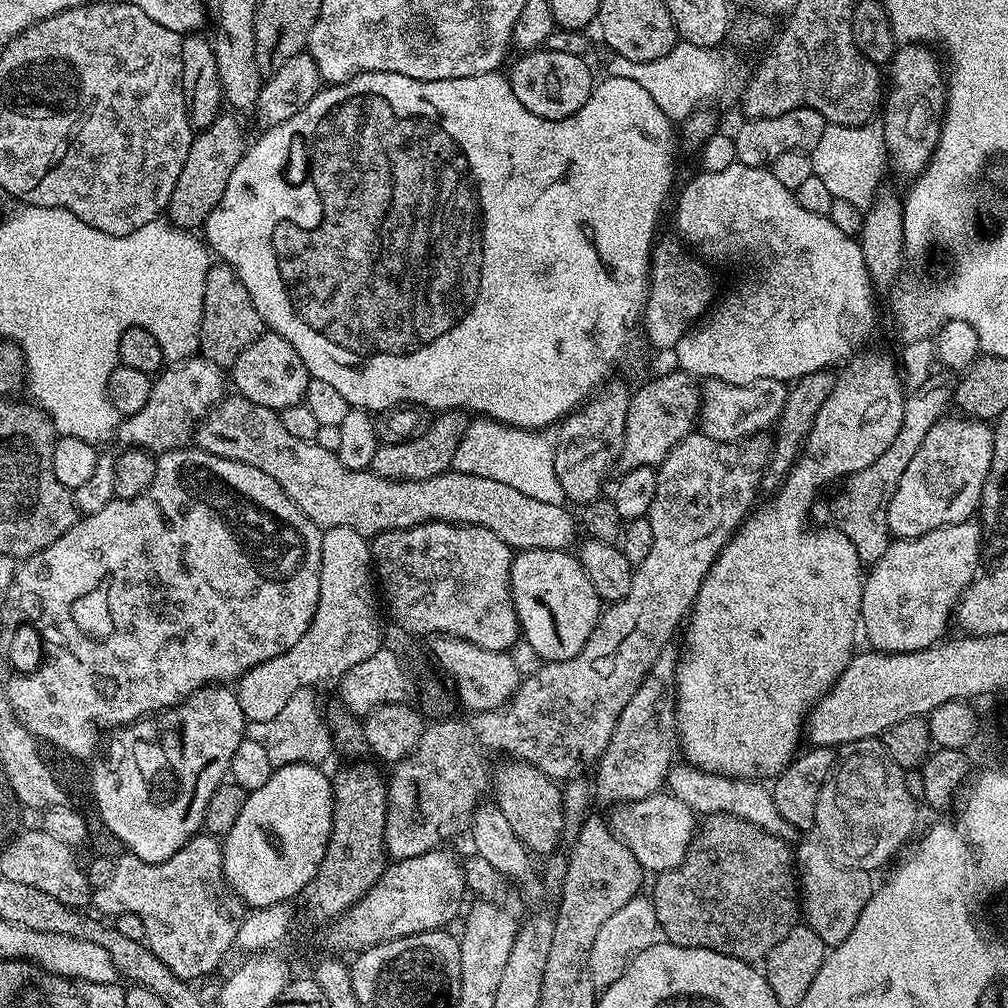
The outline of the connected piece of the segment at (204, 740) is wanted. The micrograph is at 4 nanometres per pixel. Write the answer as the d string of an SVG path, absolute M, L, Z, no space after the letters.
M209 686L199 688L193 696L177 704L175 708L169 708L159 714L149 715L147 718L141 718L134 724L123 725L115 729L109 736L112 737L108 741L106 741L107 739L103 741L102 747L95 757L95 760L97 759L96 765L92 768L92 796L96 799L96 808L100 811L100 816L104 819L105 826L128 847L125 849L131 855L142 858L151 864L157 864L173 856L187 840L192 839L193 836L197 835L203 829L206 802L210 802L210 794L214 794L217 786L225 783L226 777L229 775L229 768L231 766L231 759L234 758L234 752L246 737L246 721L242 714L242 706L238 702L235 691L231 687Z

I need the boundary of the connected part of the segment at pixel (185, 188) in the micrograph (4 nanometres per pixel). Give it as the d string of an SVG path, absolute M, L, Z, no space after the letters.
M221 114L208 128L197 131L192 137L192 149L186 154L186 166L182 166L182 174L178 174L178 182L174 182L174 194L170 194L170 202L166 216L177 228L196 230L208 219L208 215L222 202L222 194L226 194L226 182L230 182L230 174L234 166L244 157L244 128L232 114Z

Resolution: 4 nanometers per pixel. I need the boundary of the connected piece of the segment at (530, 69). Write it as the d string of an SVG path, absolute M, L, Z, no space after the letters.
M545 46L537 48L535 52L523 53L512 72L507 73L507 78L514 90L514 98L518 98L518 102L522 102L530 114L547 120L561 120L586 106L594 87L594 79L582 57L572 52L559 52L552 47Z

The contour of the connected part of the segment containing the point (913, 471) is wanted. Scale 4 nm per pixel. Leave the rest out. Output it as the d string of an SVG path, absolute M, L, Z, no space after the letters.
M945 415L934 426L910 466L902 474L902 482L894 490L888 507L888 531L895 539L913 540L942 526L961 524L977 515L982 486L990 470L994 454L994 428L987 419Z

